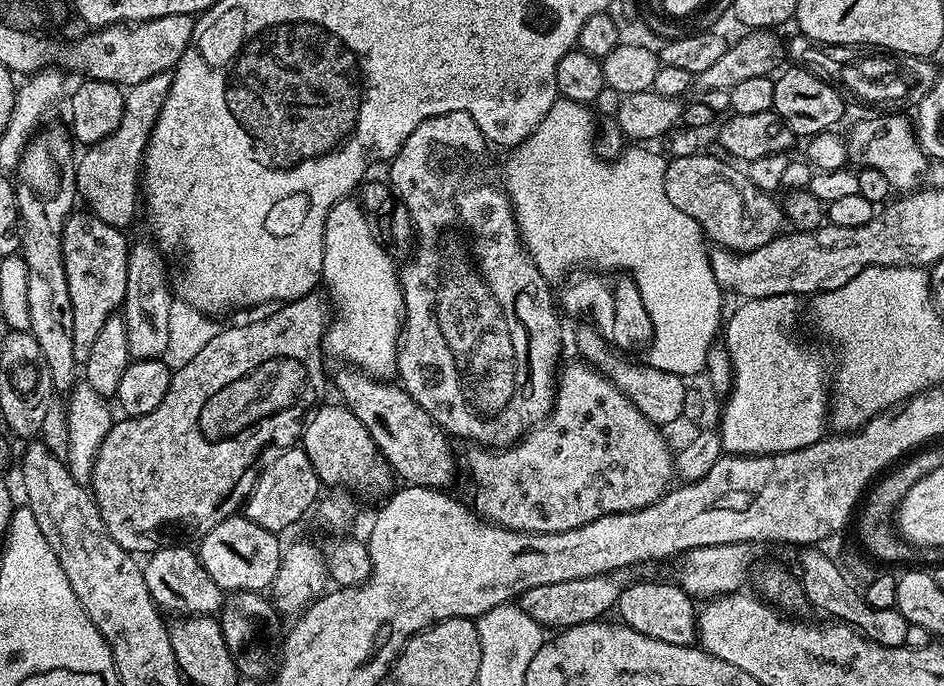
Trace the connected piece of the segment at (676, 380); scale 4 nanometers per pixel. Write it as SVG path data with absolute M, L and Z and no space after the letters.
M585 325L576 334L577 355L585 363L599 369L614 382L652 424L665 426L664 424L672 424L683 417L685 402L688 399L685 386L687 383L683 377L650 367L644 362L636 364L616 358L617 353L612 349L611 343L605 340L593 325Z

